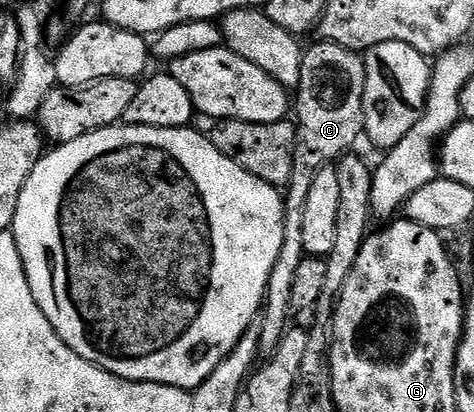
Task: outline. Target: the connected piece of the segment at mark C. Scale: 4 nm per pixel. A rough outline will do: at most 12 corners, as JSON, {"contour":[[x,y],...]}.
{"contour":[[314,42],[296,89],[284,246],[268,278],[258,350],[292,320],[312,182],[364,136],[366,62]]}

